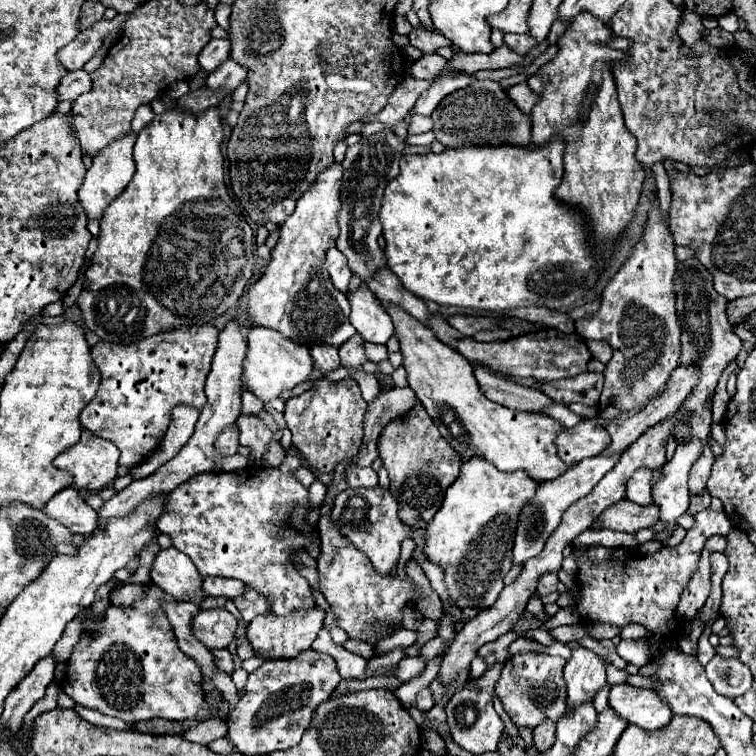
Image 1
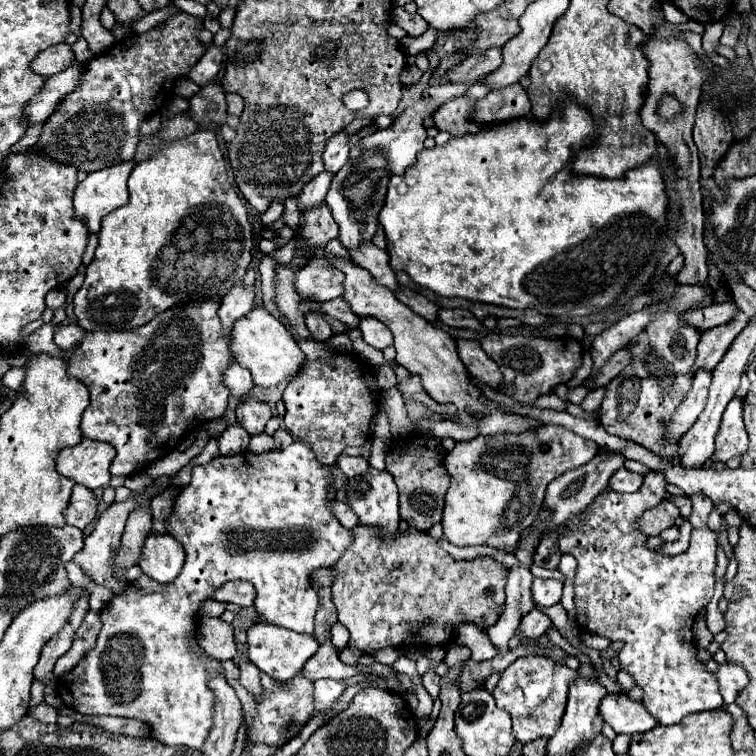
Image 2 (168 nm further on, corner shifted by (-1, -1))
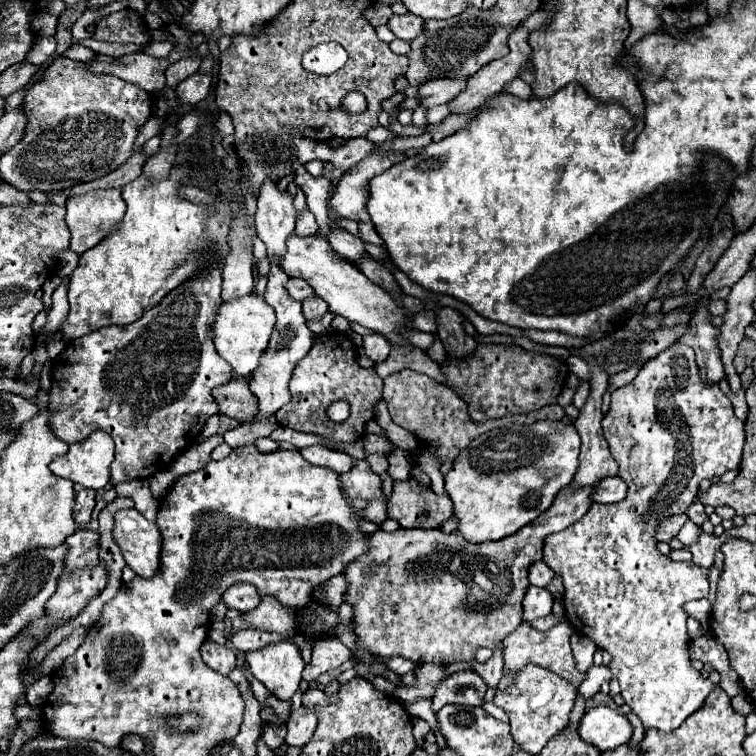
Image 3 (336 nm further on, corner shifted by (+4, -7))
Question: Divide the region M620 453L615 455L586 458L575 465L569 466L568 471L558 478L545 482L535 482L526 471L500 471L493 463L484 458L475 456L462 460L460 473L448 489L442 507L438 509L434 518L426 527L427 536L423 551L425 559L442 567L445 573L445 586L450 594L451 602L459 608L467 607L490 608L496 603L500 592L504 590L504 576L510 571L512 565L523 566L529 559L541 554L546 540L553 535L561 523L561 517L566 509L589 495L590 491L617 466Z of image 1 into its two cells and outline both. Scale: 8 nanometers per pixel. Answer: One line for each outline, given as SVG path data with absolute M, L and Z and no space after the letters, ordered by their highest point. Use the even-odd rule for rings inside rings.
M620 453L611 456L600 454L597 457L586 458L569 466L568 471L562 473L558 478L541 482L541 486L538 486L534 497L520 512L512 548L512 564L523 566L526 561L541 554L546 540L550 535L553 535L554 530L557 530L558 525L560 525L561 517L565 514L566 509L576 503L578 499L589 495L597 483L601 482L601 479L605 478L614 466L617 466L620 458Z
M475 456L462 460L460 473L448 489L442 507L426 527L427 536L423 551L425 559L442 567L445 573L445 586L450 594L451 602L459 608L490 608L496 603L500 592L504 590L504 576L512 567L515 532L520 512L534 497L541 482L535 482L526 471L500 471L493 463Z

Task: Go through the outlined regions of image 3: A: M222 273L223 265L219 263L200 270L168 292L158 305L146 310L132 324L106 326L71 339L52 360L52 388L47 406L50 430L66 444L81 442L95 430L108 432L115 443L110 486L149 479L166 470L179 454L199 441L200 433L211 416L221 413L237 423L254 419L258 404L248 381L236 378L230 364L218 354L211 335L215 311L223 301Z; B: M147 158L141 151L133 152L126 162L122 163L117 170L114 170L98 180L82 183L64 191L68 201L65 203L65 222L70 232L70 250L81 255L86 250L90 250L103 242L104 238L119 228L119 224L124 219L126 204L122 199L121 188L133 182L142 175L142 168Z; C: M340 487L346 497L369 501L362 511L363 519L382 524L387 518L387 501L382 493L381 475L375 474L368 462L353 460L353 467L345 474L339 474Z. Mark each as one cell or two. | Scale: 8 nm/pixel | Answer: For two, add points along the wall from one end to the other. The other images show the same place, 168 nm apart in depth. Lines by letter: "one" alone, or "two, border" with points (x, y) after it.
A: two, border (235, 376), (216, 386), (211, 391), (213, 400), (220, 412)
B: two, border (120, 189), (92, 189), (68, 198)
C: one

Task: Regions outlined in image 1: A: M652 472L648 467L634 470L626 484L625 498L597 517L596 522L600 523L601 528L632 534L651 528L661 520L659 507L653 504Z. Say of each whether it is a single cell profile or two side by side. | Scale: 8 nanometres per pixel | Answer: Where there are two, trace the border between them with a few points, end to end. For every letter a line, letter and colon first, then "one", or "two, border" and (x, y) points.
A: two, border (624, 498), (639, 504), (652, 504)

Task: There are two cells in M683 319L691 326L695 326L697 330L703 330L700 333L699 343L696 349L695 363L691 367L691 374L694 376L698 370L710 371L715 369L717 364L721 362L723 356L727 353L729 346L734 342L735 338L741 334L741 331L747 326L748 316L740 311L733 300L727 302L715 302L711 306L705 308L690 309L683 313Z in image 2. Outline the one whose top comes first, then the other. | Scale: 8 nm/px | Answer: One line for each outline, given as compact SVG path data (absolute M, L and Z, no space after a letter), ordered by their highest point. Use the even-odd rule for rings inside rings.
M727 300L727 302L715 302L705 308L685 311L683 319L686 320L686 323L690 323L691 326L695 326L697 330L705 331L719 327L722 324L731 323L739 311L740 309L733 300Z
M739 311L731 323L722 324L700 333L691 374L694 376L698 370L710 371L715 369L727 353L731 343L747 326L748 321L748 316L743 311Z

